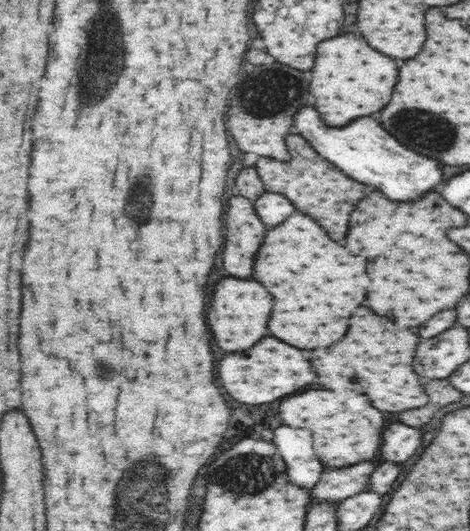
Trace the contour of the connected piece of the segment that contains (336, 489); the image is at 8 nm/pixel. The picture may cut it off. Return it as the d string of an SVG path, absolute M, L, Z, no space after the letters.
M361 462L357 466L347 466L339 470L325 472L315 488L311 490L313 502L341 502L366 490L368 478L377 466L373 462Z

